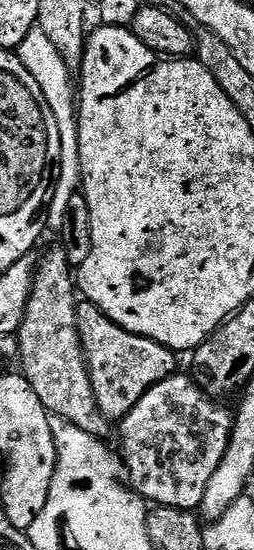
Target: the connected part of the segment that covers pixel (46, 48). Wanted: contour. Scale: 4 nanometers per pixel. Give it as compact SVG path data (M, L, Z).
M37 29L28 33L24 41L16 48L18 60L32 73L36 85L40 85L40 93L44 93L44 101L48 101L48 109L52 109L52 117L56 117L56 129L60 129L60 163L55 178L55 185L51 192L51 200L47 206L44 219L47 230L54 235L60 232L64 225L65 210L68 209L69 198L79 192L82 184L82 170L80 169L80 149L78 148L78 111L76 108L76 83L72 80L72 72L56 53L56 45L44 37L44 33Z

